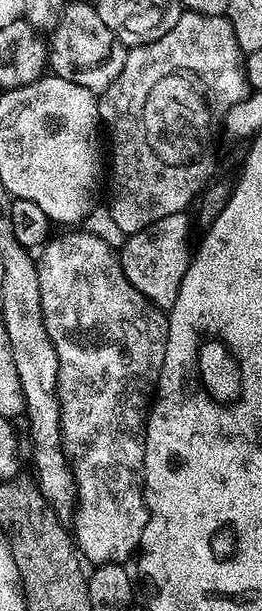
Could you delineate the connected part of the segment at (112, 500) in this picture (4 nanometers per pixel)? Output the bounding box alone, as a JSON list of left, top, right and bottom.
[38,234,168,566]

